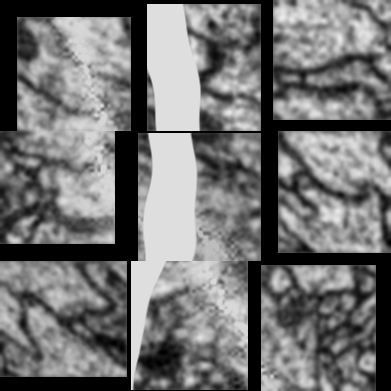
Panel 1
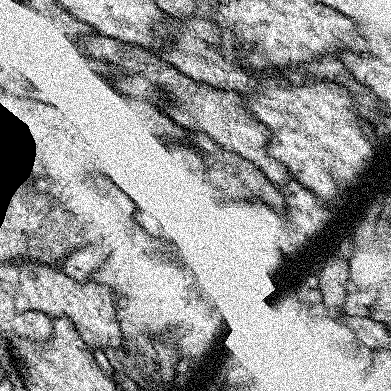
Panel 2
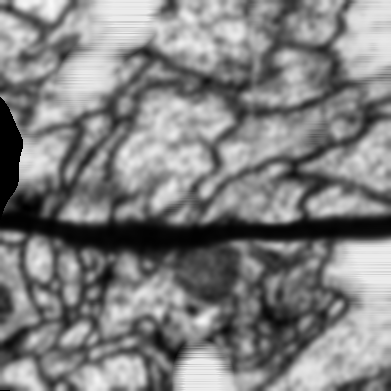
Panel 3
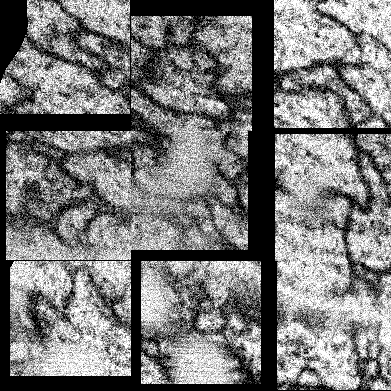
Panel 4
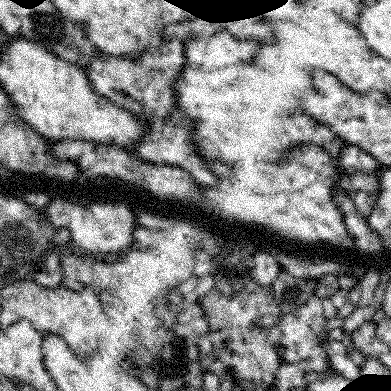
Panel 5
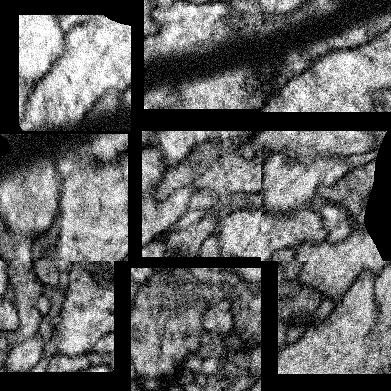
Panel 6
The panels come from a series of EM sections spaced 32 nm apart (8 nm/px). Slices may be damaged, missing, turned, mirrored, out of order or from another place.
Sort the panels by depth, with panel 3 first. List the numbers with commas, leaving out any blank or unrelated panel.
3, 2, 4, 6, 1, 5

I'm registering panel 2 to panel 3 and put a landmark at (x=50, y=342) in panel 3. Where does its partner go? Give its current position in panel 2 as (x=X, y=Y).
(x=359, y=333)

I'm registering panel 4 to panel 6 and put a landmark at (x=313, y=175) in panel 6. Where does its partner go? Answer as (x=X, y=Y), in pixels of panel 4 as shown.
(x=100, y=176)

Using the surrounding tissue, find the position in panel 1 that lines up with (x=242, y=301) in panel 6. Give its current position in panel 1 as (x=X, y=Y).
(x=162, y=317)

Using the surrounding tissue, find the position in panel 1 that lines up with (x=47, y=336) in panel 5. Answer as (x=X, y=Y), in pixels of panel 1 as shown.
(x=27, y=302)

